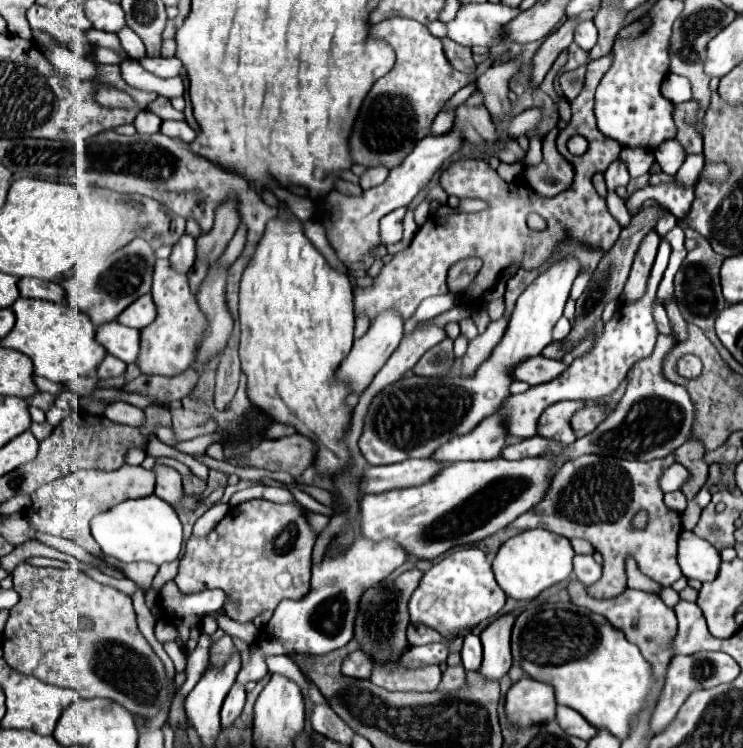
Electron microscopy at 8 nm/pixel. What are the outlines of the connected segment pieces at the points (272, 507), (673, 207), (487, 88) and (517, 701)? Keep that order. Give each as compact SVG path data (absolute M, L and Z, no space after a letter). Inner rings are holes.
M250 500L230 508L206 538L190 536L174 582L186 594L210 588L224 590L230 598L226 616L236 622L252 622L262 610L274 610L280 600L296 600L310 590L310 554L316 538L302 504ZM234 600L240 604L236 606Z
M674 182L670 184L658 184L658 186L644 186L642 190L636 190L628 200L626 200L626 208L638 210L648 198L654 198L658 204L664 204L666 210L670 210L676 218L686 218L690 208L692 208L692 200L694 200L694 188L682 188Z
M510 58L506 64L494 64L490 70L476 78L478 90L484 94L484 106L488 108L494 120L504 120L504 114L510 110L508 102L508 80L520 66L518 58Z
M532 678L518 680L506 694L506 716L516 726L532 726L552 720L556 716L554 688Z

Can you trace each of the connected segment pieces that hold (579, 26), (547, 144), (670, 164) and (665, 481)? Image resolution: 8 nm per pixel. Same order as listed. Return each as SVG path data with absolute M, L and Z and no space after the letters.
M582 20L582 22L576 22L576 36L574 36L574 42L584 48L584 50L592 50L592 46L596 44L596 38L598 38L598 32L596 32L596 26L592 20Z
M552 128L542 142L542 162L536 166L526 166L524 176L530 182L530 186L544 194L552 196L562 190L568 190L574 178L573 166L568 164L568 160L556 152L556 136L559 134L558 128Z
M666 140L662 142L656 150L654 150L654 156L656 156L656 162L660 164L662 172L674 176L678 172L678 168L682 166L684 162L684 148L678 144L678 140Z
M672 464L664 470L664 474L660 476L660 488L662 492L674 492L678 490L688 478L688 470L682 466L682 464Z

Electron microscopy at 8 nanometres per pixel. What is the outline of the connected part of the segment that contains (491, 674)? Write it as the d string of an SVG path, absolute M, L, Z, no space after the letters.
M506 614L494 620L486 630L482 630L480 640L484 646L484 660L480 666L480 674L484 680L500 682L502 676L508 674L512 664L512 654L510 654L512 624L514 616Z

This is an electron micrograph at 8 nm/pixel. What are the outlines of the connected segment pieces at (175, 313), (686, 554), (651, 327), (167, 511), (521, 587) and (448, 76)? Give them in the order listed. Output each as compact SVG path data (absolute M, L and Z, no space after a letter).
M156 260L154 266L154 282L152 282L152 298L158 308L156 320L140 330L140 358L138 366L142 374L162 374L162 376L178 376L186 372L194 362L198 348L208 330L206 316L200 310L196 296L190 292L188 274L176 272L168 260Z
M684 530L678 540L678 564L688 580L694 578L700 582L712 582L720 572L722 558L710 542Z
M662 240L644 296L640 300L622 304L618 308L614 318L604 326L600 338L596 340L596 346L584 358L574 360L556 380L532 386L526 392L516 394L516 396L508 396L502 402L502 406L496 410L496 416L500 416L504 428L510 436L518 436L518 438L536 436L536 422L538 422L540 414L550 404L554 404L558 400L598 400L602 396L612 394L616 390L616 386L626 378L626 372L630 370L630 366L634 362L646 358L652 352L656 336L658 336L658 330L656 330L656 324L652 318L652 302L656 298L656 290L658 290L658 284L662 280L662 274L668 266L670 252L672 252L672 248L670 248L668 240Z
M158 496L126 500L108 512L98 514L92 524L92 536L102 548L102 552L118 562L152 562L162 566L164 562L174 562L182 548L182 524L172 506L168 506Z
M526 530L500 546L492 562L492 570L506 596L514 600L534 600L546 588L570 578L574 556L576 554L568 538L556 536L548 530Z
M410 18L382 20L370 28L370 36L392 46L396 52L396 64L386 76L374 82L368 96L364 98L350 132L348 146L354 164L362 164L366 168L394 168L408 156L408 152L412 152L420 138L428 136L428 128L442 110L444 102L448 102L460 88L472 82L482 70L486 70L492 60L488 58L484 64L480 64L474 76L454 70L442 52L440 38L434 38L424 24Z

